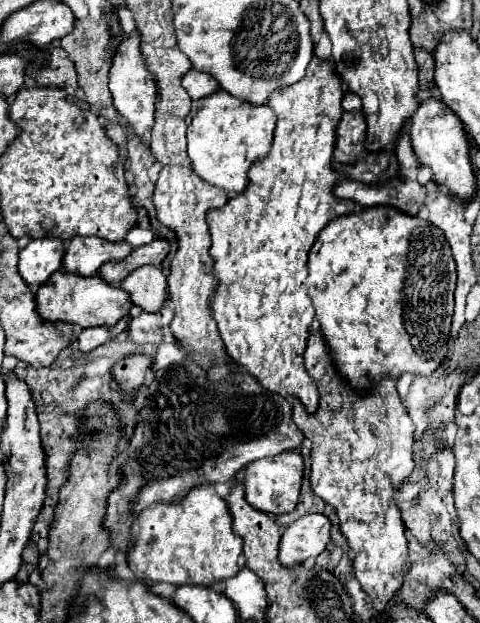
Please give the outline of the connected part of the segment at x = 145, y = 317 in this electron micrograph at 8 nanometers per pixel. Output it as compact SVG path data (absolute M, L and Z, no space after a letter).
M164 305L162 309L158 309L156 313L146 313L142 311L138 317L134 317L130 321L130 339L134 343L172 343L176 347L178 341L174 337L174 333L170 333L170 321L172 321L172 307Z

